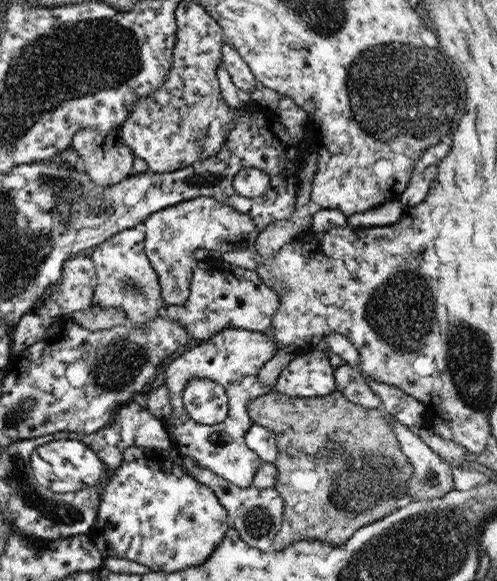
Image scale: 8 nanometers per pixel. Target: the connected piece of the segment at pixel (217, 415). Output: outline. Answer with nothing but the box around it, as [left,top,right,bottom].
[182,378,228,425]

